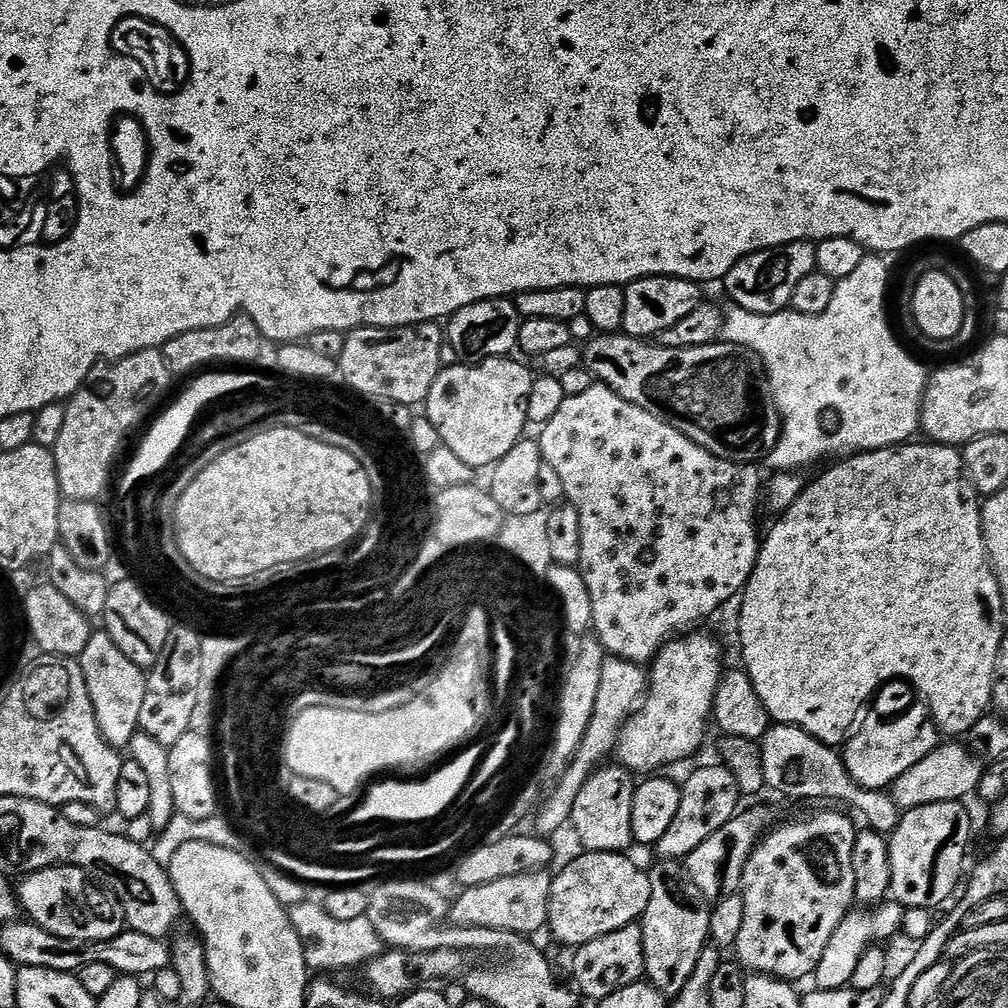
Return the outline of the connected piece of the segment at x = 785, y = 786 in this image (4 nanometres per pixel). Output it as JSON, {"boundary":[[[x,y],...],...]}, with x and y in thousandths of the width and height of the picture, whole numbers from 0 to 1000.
{"boundary":[[[769,717],[757,730],[754,743],[758,776],[764,784],[782,792],[837,796],[853,806],[866,824],[877,829],[889,821],[895,808],[884,789],[877,784],[863,785],[850,780],[838,762],[836,751],[824,739],[812,736],[794,721]]]}

